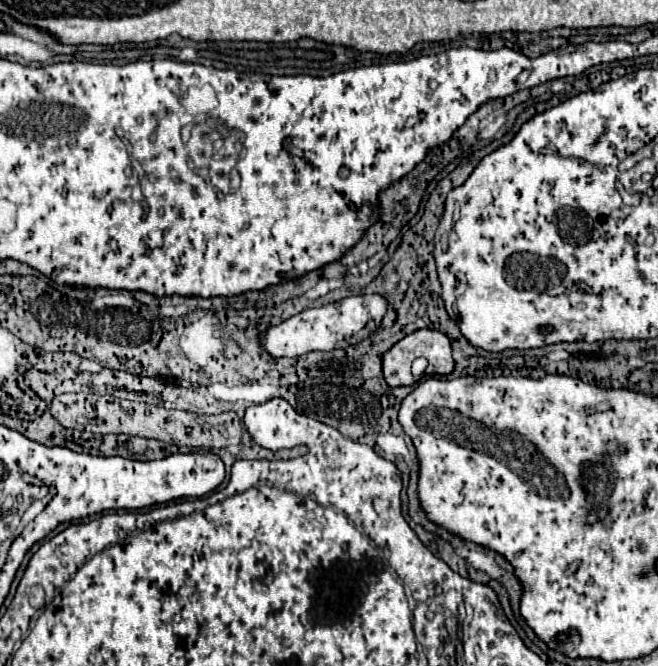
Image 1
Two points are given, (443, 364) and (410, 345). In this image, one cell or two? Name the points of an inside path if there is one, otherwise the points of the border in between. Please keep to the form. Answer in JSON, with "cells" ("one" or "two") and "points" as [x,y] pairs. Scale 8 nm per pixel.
{"cells":"one","points":[[431,357]]}

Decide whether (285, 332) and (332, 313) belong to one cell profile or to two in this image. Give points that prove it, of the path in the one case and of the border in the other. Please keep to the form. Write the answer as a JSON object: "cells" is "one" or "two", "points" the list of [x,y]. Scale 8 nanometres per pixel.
{"cells":"one","points":[[310,334]]}

